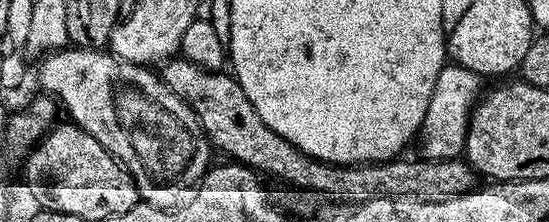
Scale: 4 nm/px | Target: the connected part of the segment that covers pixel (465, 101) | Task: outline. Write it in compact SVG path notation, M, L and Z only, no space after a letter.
M449 62L446 63L443 70L439 70L439 78L435 78L435 90L431 90L431 102L427 102L427 114L423 118L423 126L421 127L419 133L419 144L421 140L421 152L420 155L426 160L456 160L465 151L465 139L469 133L469 118L473 115L473 110L475 105L478 103L479 97L482 95L483 87L481 88L481 83L483 83L483 77L479 73L472 72L471 69L462 68L460 65Z

